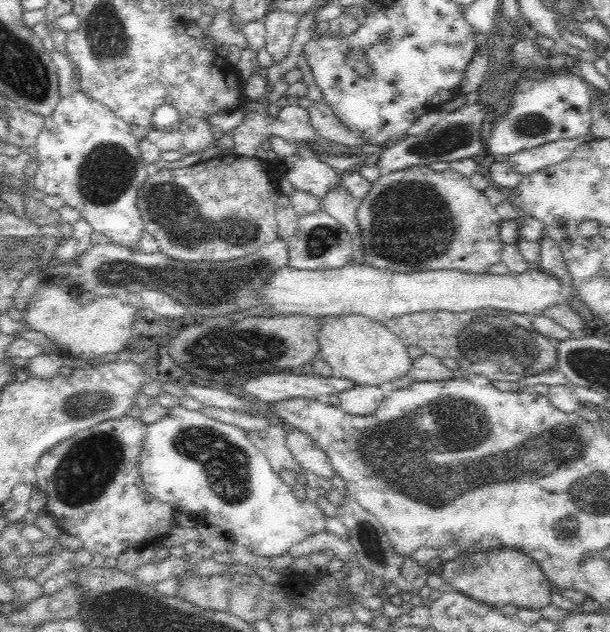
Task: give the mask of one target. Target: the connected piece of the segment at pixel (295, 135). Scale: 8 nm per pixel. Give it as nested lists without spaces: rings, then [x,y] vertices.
[[[286,104],[280,107],[278,117],[272,118],[268,129],[269,136],[282,138],[287,142],[305,141],[314,145],[318,138],[316,130],[309,119],[308,109],[298,104]]]

